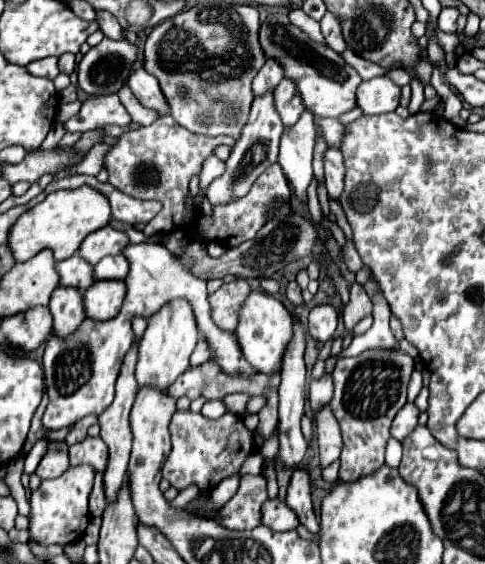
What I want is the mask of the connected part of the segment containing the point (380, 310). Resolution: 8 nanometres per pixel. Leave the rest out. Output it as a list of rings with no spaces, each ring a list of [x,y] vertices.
[[[367,279],[365,281],[365,291],[369,295],[369,299],[373,301],[373,325],[367,333],[363,335],[355,335],[351,345],[343,351],[345,357],[355,357],[367,349],[391,349],[397,347],[397,341],[389,329],[389,303],[383,297],[383,291],[379,287],[379,283],[375,279]]]

